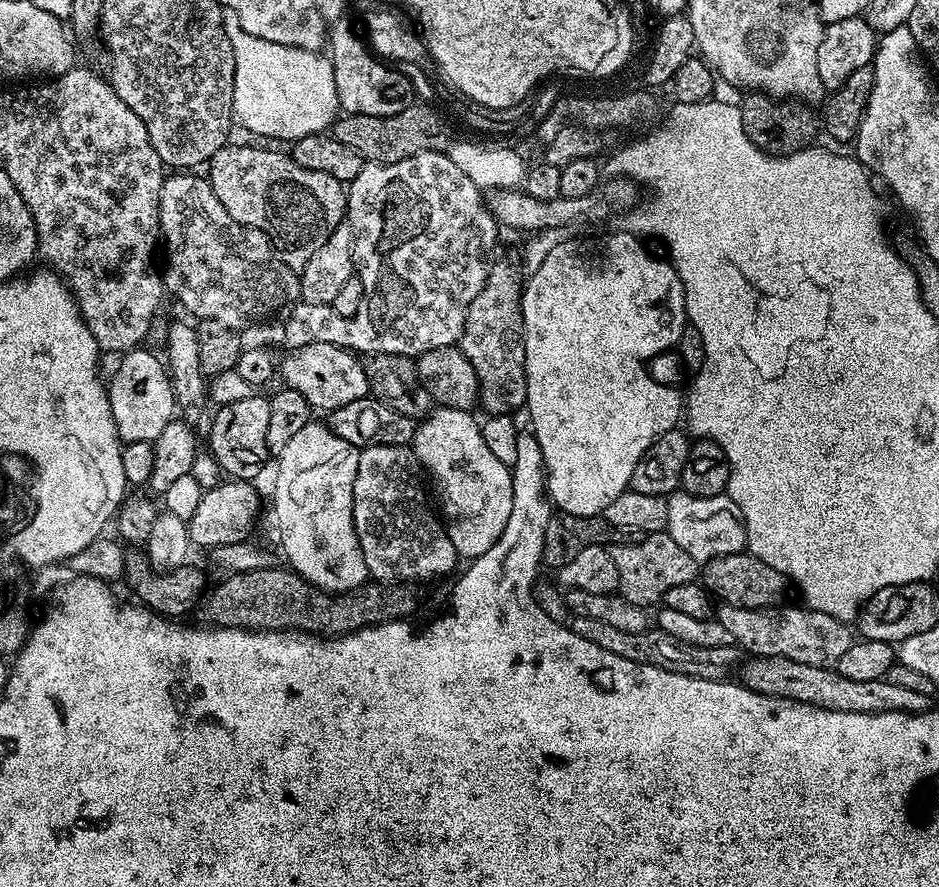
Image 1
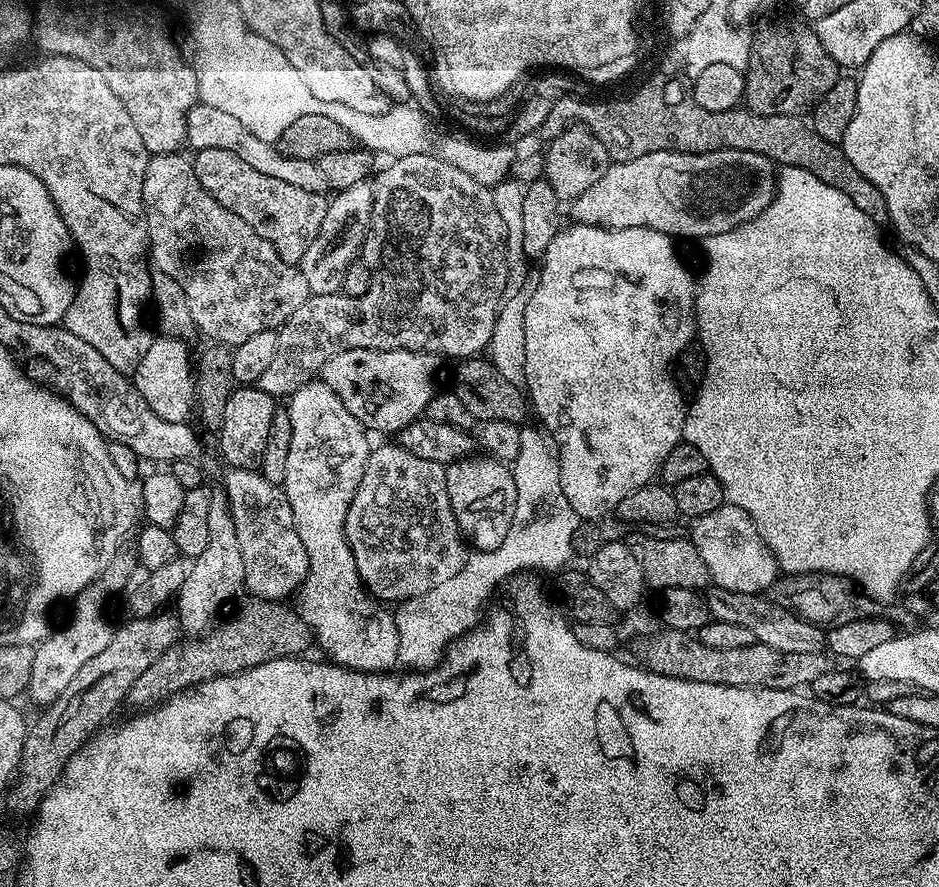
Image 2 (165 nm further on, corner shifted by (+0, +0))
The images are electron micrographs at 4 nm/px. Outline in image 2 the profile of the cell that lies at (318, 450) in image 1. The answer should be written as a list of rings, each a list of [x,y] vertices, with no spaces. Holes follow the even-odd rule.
[[[324,388],[322,394],[324,396],[297,394],[286,405],[290,418],[290,454],[286,454],[286,478],[282,487],[294,514],[298,538],[302,538],[302,547],[309,559],[308,573],[300,583],[294,607],[311,628],[315,643],[318,648],[320,644],[331,663],[338,664],[341,668],[350,668],[354,672],[384,674],[395,669],[392,667],[397,667],[398,664],[396,617],[391,611],[387,612],[384,609],[387,607],[371,595],[360,581],[346,538],[346,514],[350,510],[350,502],[354,502],[358,482],[362,482],[362,474],[366,470],[370,436],[358,418],[354,418],[354,414],[342,406],[342,398],[338,398],[334,390]]]

